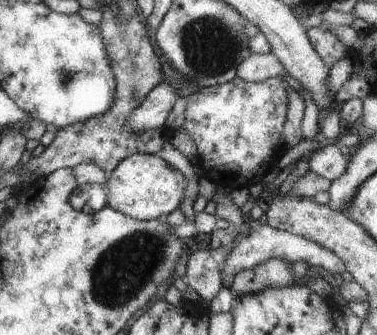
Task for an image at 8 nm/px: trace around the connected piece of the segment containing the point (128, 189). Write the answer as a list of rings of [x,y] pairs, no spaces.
[[[136,153],[125,158],[108,174],[107,205],[141,221],[161,219],[181,205],[188,185],[189,182],[182,172],[166,163],[159,154]]]

